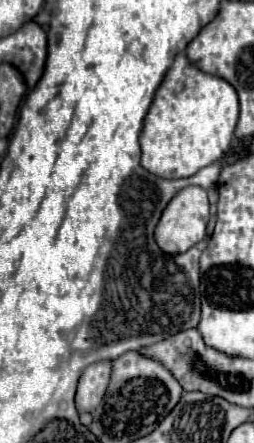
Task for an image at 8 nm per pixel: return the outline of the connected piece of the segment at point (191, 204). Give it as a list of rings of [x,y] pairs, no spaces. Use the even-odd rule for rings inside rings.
[[[189,185],[183,191],[179,191],[165,207],[157,227],[155,227],[155,241],[159,245],[159,249],[163,249],[169,255],[177,255],[177,253],[185,253],[187,249],[191,249],[195,243],[199,243],[205,237],[205,227],[209,221],[209,201],[207,201],[207,193],[203,187],[197,185]]]

